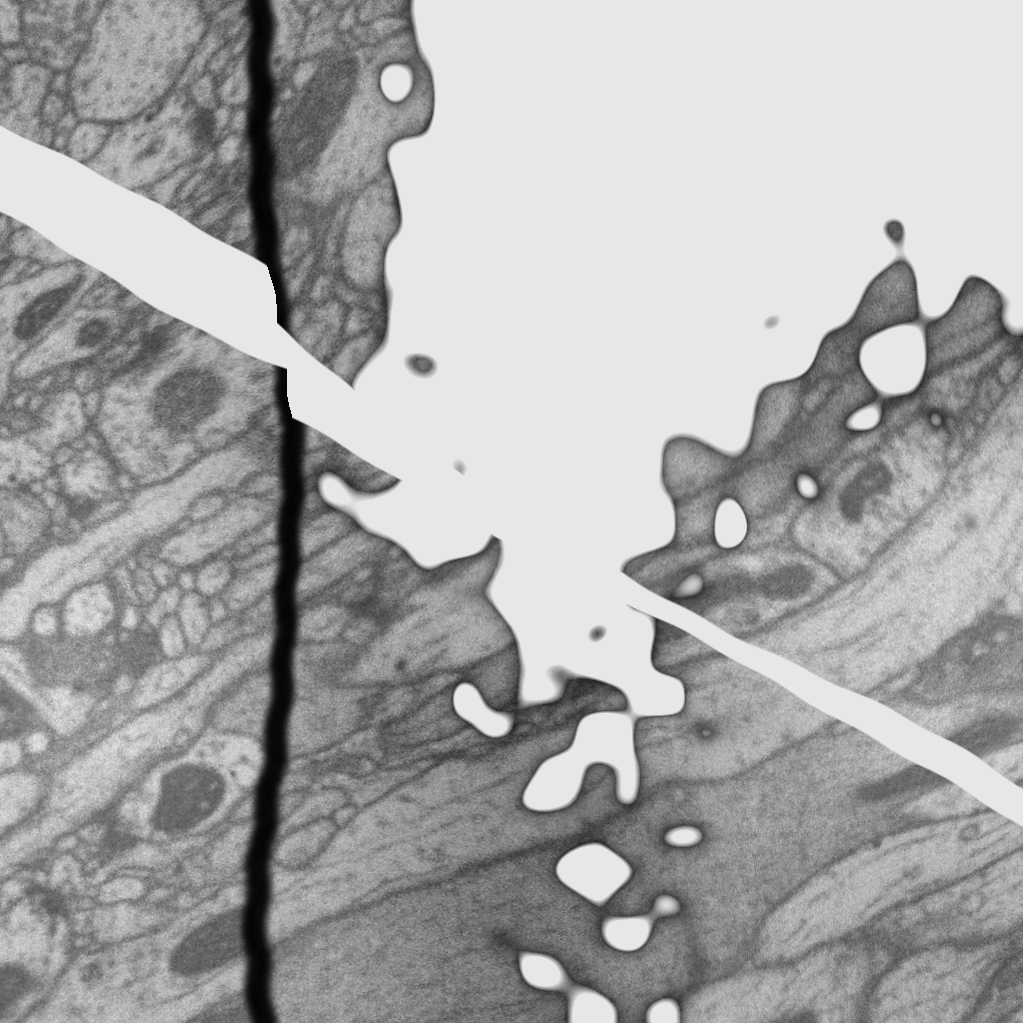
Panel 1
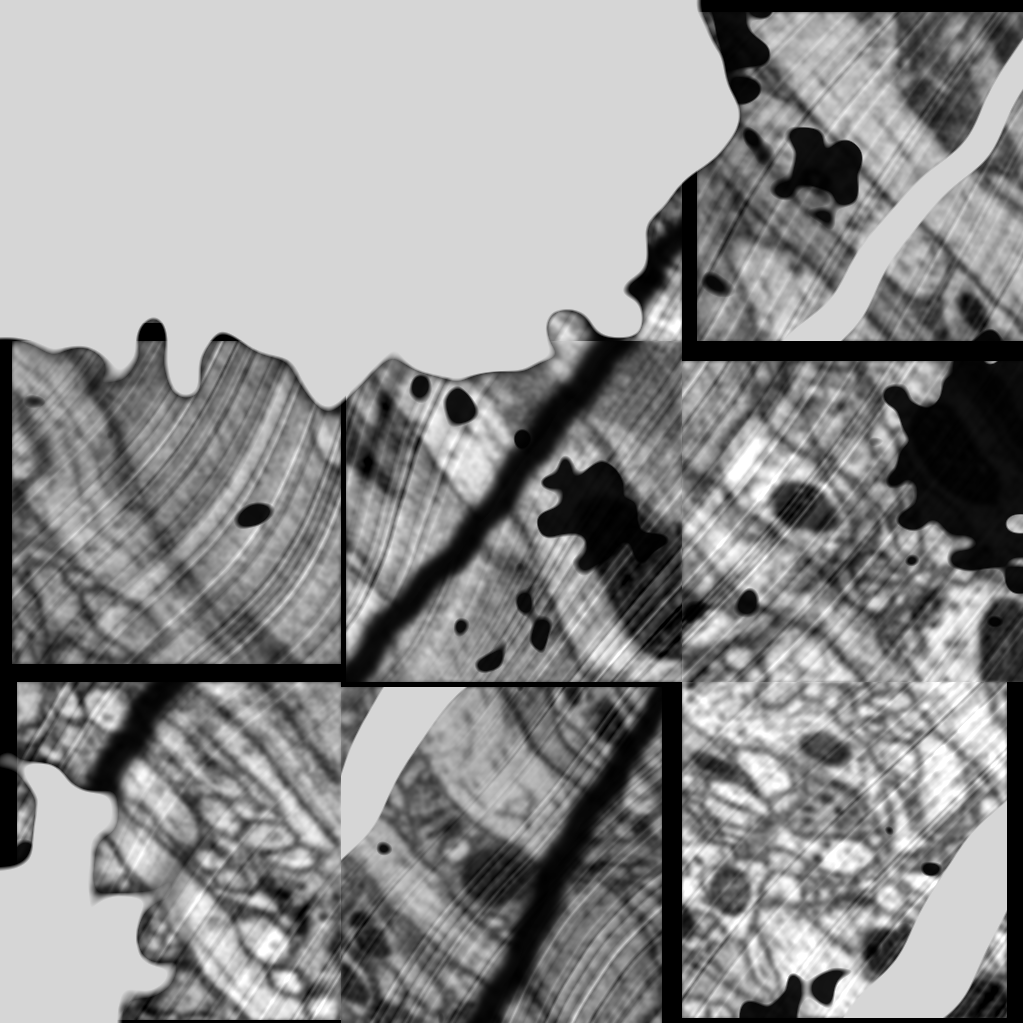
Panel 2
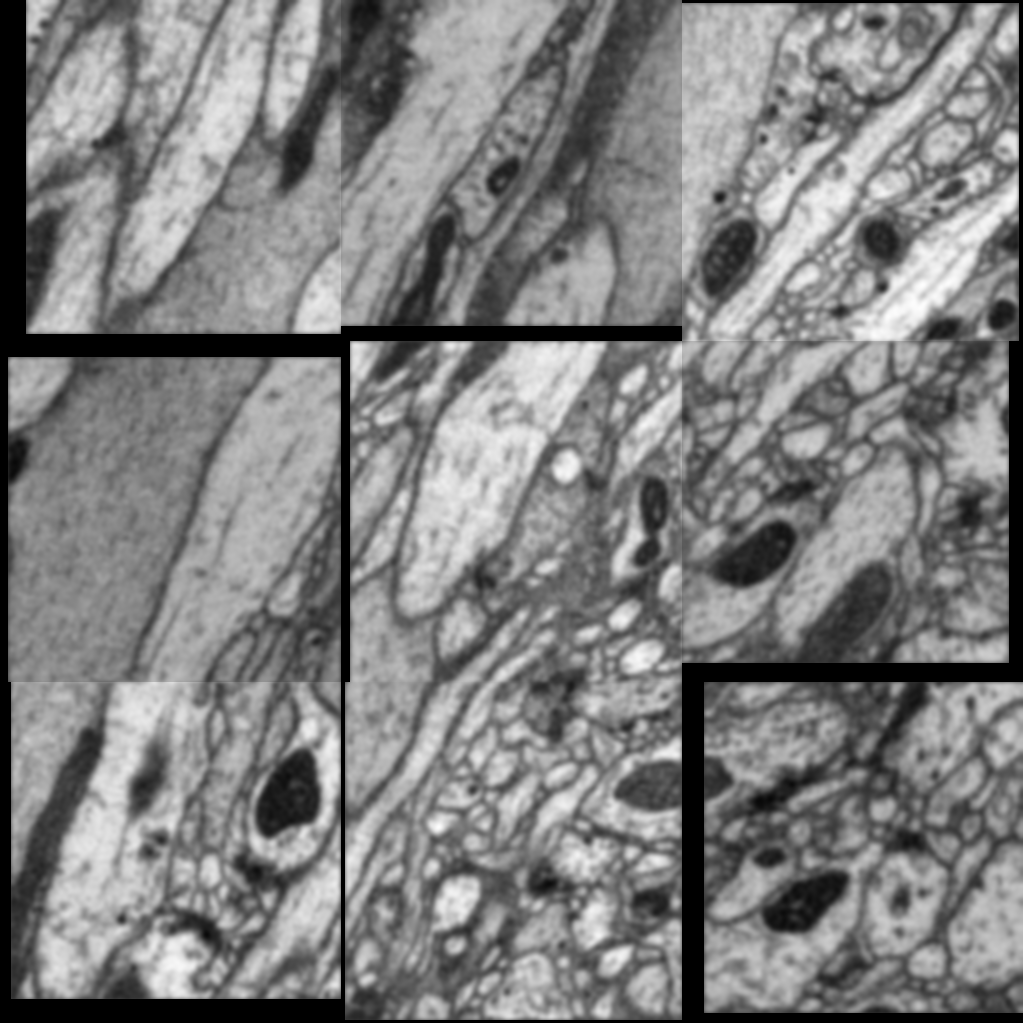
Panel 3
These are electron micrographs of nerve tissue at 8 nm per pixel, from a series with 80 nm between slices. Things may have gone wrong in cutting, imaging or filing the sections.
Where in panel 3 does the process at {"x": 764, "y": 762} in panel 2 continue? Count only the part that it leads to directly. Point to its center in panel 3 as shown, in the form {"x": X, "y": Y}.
{"x": 868, "y": 370}

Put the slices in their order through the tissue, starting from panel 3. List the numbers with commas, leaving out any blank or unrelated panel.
3, 1, 2

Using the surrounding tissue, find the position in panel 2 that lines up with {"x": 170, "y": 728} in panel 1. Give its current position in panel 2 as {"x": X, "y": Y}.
{"x": 725, "y": 539}

